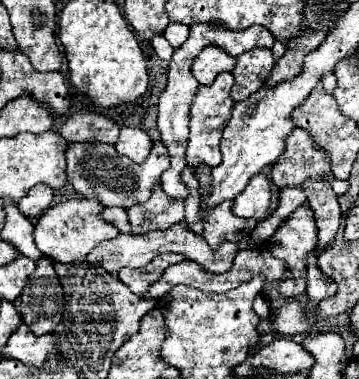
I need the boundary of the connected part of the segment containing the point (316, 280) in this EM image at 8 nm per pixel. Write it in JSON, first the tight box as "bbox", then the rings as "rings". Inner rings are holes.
{"bbox":[306,252,338,308],"rings":[[[308,252],[306,254],[306,268],[308,268],[308,288],[306,288],[306,296],[308,296],[308,308],[316,308],[324,298],[330,298],[336,294],[338,286],[334,284],[332,278],[324,276],[322,270],[318,268],[318,256],[316,252]]]}

